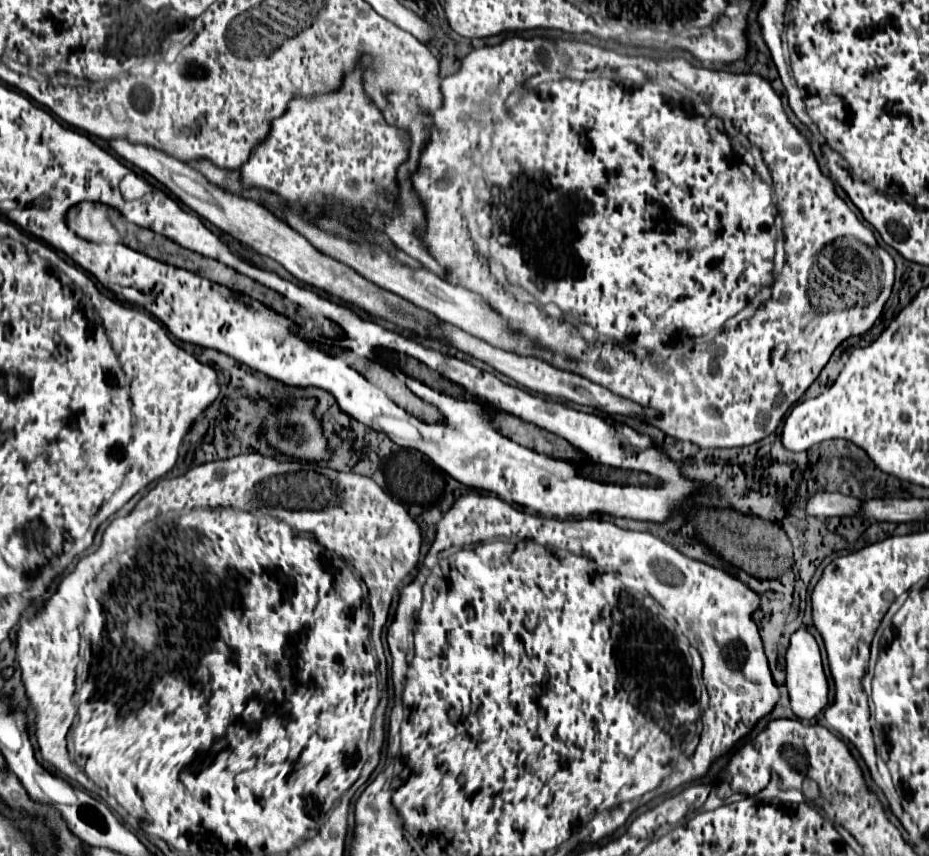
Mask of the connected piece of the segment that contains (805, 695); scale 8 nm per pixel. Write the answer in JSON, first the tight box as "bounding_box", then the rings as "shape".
{"bounding_box":[786,627,828,721],"shape":[[[806,627],[798,629],[790,639],[790,647],[786,653],[786,687],[790,693],[792,711],[796,713],[798,719],[808,719],[808,721],[814,719],[828,703],[828,681],[820,659],[820,649],[814,635]]]}

